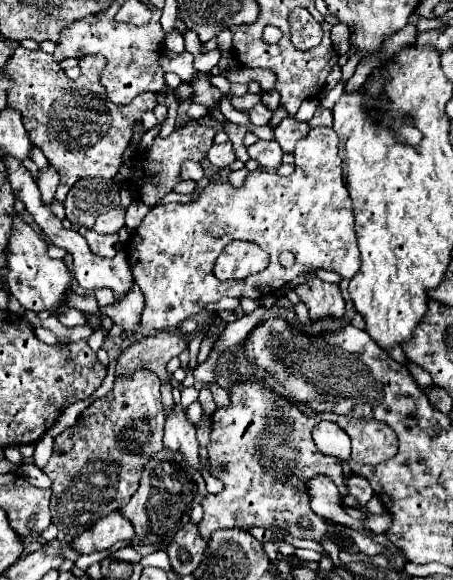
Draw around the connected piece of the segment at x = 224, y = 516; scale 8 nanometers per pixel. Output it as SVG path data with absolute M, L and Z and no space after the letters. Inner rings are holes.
M247 380L233 386L229 394L231 404L217 408L211 416L211 444L207 448L213 466L211 474L225 484L225 490L203 498L201 506L205 514L199 522L201 536L209 540L217 528L249 530L251 526L269 528L271 524L287 528L291 536L297 538L321 540L323 536L339 534L309 508L309 478L317 474L325 474L333 480L343 476L341 470L335 472L331 464L315 464L315 444L311 438L315 416L305 416L299 408L289 406L283 396L271 392L261 380ZM283 482L295 486L299 492L285 492ZM301 518L307 518L311 528L301 528Z

